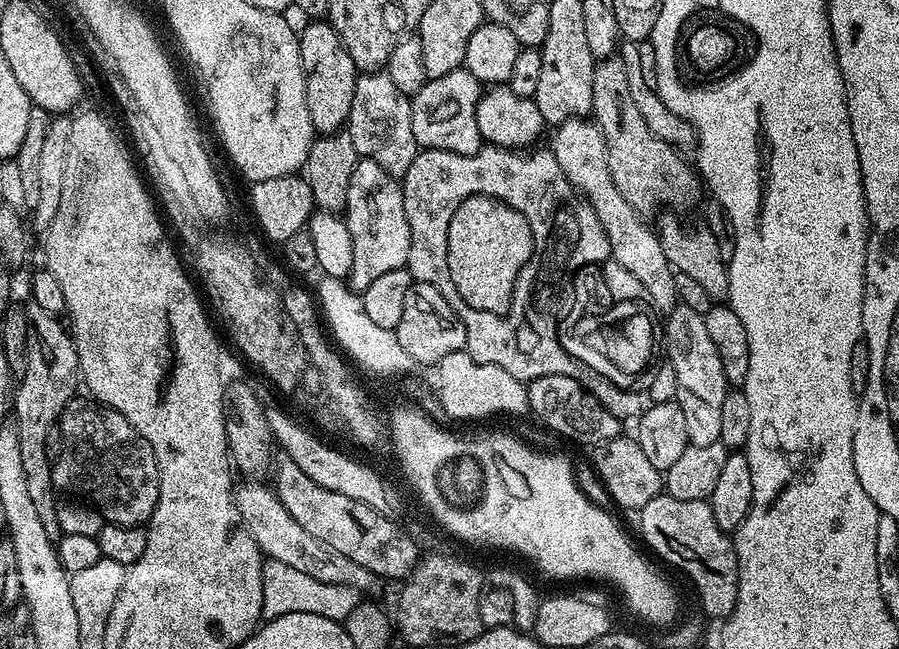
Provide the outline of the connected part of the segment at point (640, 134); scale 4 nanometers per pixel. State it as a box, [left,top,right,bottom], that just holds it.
[591,58,702,214]

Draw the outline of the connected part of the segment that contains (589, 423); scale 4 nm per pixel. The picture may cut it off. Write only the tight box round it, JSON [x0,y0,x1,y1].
[527,372,622,446]

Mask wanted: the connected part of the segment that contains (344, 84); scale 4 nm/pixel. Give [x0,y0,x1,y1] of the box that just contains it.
[299,18,357,134]

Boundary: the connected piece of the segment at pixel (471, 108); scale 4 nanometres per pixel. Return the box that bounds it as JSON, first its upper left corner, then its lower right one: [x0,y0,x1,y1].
[411,66,482,154]

